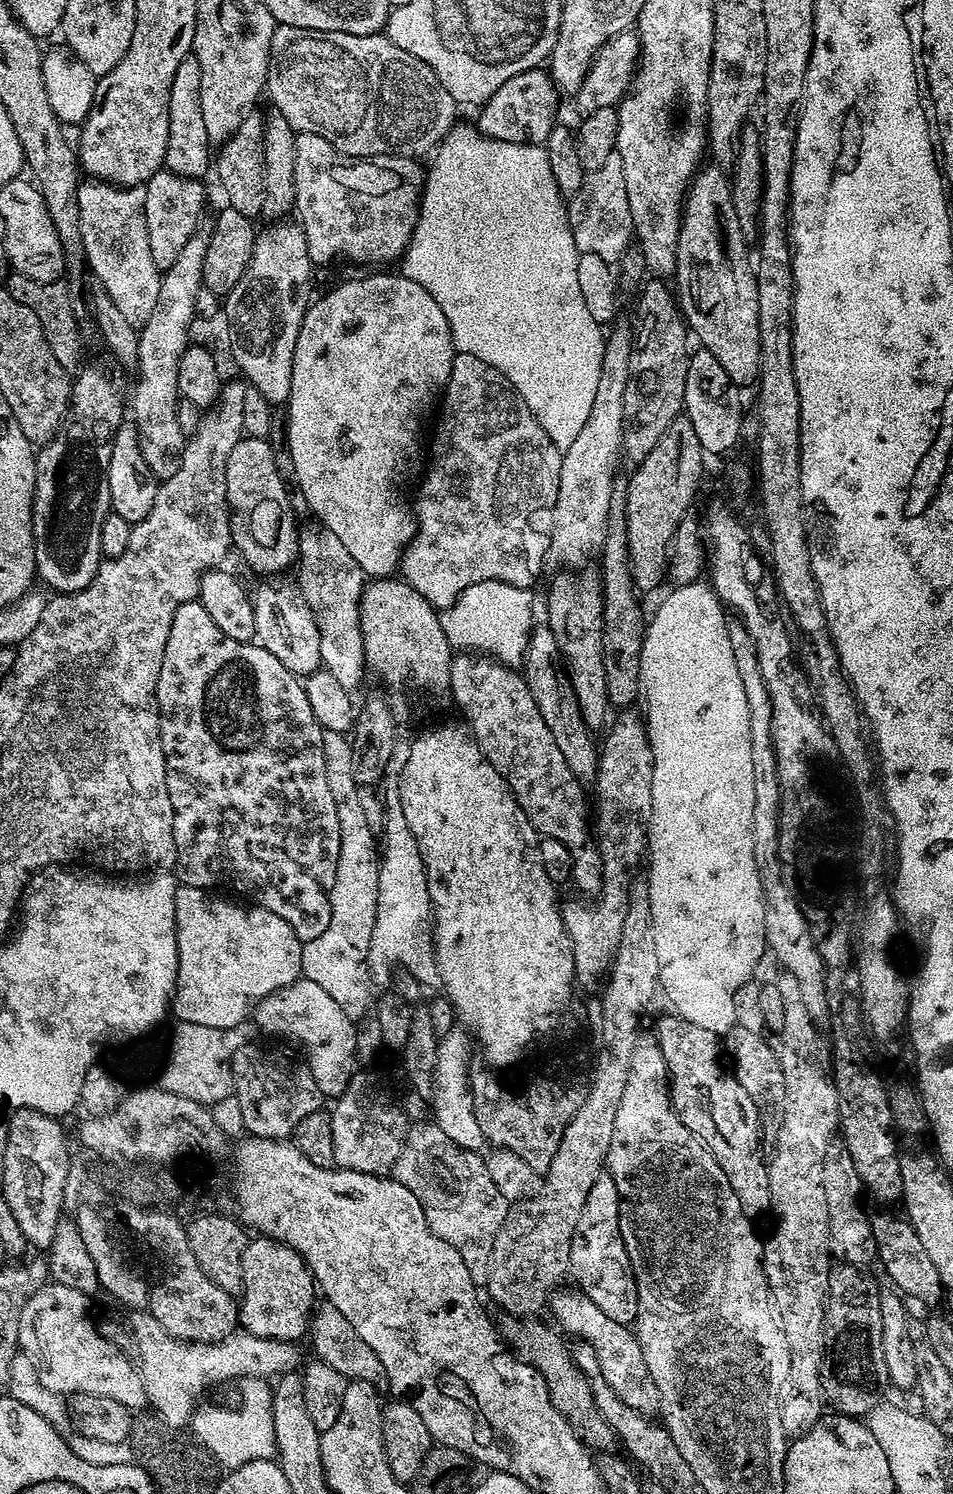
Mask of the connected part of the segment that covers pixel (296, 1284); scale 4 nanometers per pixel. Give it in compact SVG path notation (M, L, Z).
M267 1238L249 1239L242 1254L242 1286L244 1291L238 1300L238 1324L243 1331L258 1338L293 1342L299 1341L303 1332L305 1335L309 1331L312 1314L318 1303L318 1285L303 1258L290 1245Z

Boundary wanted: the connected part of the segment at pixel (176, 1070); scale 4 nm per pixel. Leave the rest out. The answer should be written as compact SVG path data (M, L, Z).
M181 1022L184 1028L171 1029L172 1041L168 1044L168 1061L160 1072L159 1087L165 1088L170 1094L182 1094L182 1098L190 1098L199 1104L212 1104L219 1102L222 1098L233 1095L232 1090L232 1059L237 1050L242 1046L253 1043L257 1039L258 1029L254 1023L251 1028L239 1028L234 1026L236 1032L230 1032L223 1028L220 1032L212 1032L214 1026L200 1026L192 1028L194 1022Z

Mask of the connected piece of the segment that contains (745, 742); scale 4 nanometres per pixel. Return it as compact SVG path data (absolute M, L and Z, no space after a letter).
M697 582L695 584L681 584L671 589L673 592L661 602L656 608L656 613L651 613L644 630L644 641L642 642L642 652L640 654L640 683L639 691L644 696L643 719L646 721L648 730L648 745L652 751L652 824L648 828L648 846L646 853L646 879L648 881L648 893L650 894L650 918L654 926L654 943L658 953L658 974L660 975L660 986L662 996L672 1003L671 1011L675 1015L681 1016L686 1022L695 1022L696 1025L702 1026L705 1030L714 1030L717 1034L726 1034L736 1024L736 1015L734 1014L734 994L743 984L749 983L756 972L756 967L760 964L760 959L766 956L766 941L764 939L764 887L760 881L759 866L756 864L755 854L753 852L753 834L752 823L754 822L754 772L751 769L751 740L750 740L750 715L749 707L746 706L746 697L742 690L742 684L738 680L737 667L734 666L734 653L730 646L728 637L729 621L724 621L726 617L725 609L722 607L720 600L717 599L715 592L707 583Z

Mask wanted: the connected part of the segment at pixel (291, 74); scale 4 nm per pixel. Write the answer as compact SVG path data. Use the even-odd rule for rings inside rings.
M281 24L274 30L274 38L270 42L270 66L268 67L267 95L272 95L271 103L280 111L282 118L290 122L297 133L309 132L326 138L344 156L410 156L423 157L423 152L431 153L439 145L440 141L457 123L458 105L454 98L438 82L436 75L414 54L402 50L400 46L394 46L394 42L388 40L387 35L359 36L358 34L346 34L345 32L323 32L322 30L306 30L298 26L286 26Z

